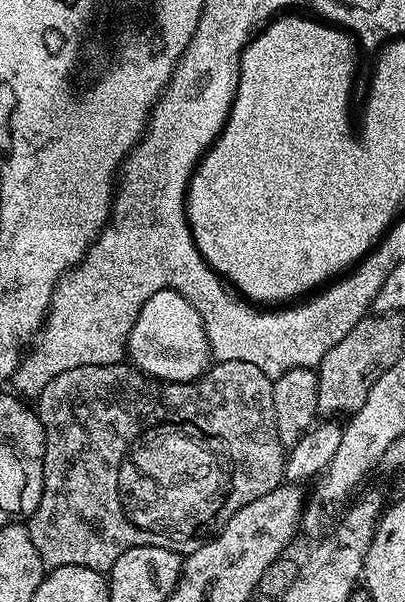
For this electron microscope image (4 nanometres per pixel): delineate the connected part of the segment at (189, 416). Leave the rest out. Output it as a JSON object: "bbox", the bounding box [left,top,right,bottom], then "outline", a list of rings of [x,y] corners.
{"bbox":[27,361,287,571],"outline":[[[217,361],[210,364],[209,368],[197,378],[196,381],[171,381],[168,383],[158,383],[156,380],[145,376],[139,369],[134,369],[132,364],[118,363],[115,365],[84,365],[83,367],[71,367],[71,371],[63,371],[63,375],[55,375],[51,379],[51,383],[47,383],[47,387],[43,387],[43,391],[35,398],[35,412],[39,423],[43,427],[43,435],[45,436],[45,454],[43,455],[43,491],[39,503],[35,507],[32,517],[28,518],[27,528],[31,535],[31,543],[35,543],[35,551],[39,551],[42,563],[45,564],[46,570],[58,569],[59,567],[67,567],[74,565],[75,567],[91,567],[92,569],[100,569],[108,571],[115,563],[115,559],[111,559],[115,553],[123,555],[123,551],[139,547],[142,541],[149,541],[158,549],[167,549],[177,555],[188,555],[194,553],[201,546],[202,542],[210,533],[220,532],[220,529],[226,525],[235,511],[239,511],[239,507],[243,507],[247,503],[255,503],[255,499],[259,499],[259,495],[267,495],[271,491],[275,491],[277,486],[282,484],[285,477],[285,460],[287,456],[286,446],[281,444],[279,439],[279,431],[275,431],[275,407],[273,406],[273,378],[263,375],[263,371],[259,371],[259,367],[255,367],[251,363],[239,363],[238,361]]]}

